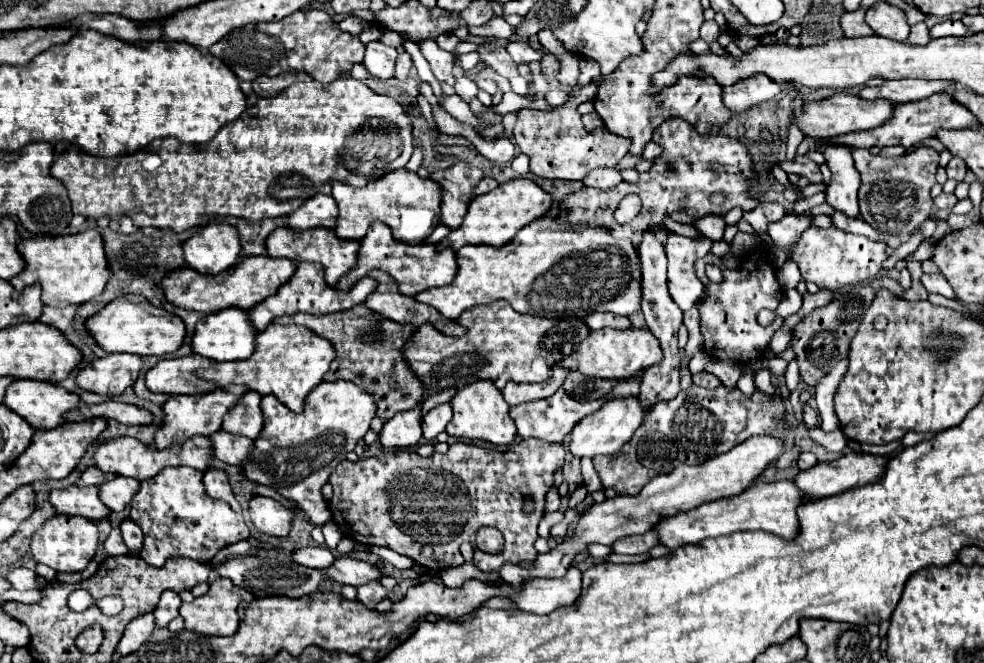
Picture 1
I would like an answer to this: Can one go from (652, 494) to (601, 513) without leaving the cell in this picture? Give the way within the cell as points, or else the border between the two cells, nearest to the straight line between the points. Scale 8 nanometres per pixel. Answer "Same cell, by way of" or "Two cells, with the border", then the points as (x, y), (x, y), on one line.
Same cell, by way of (601, 521)

